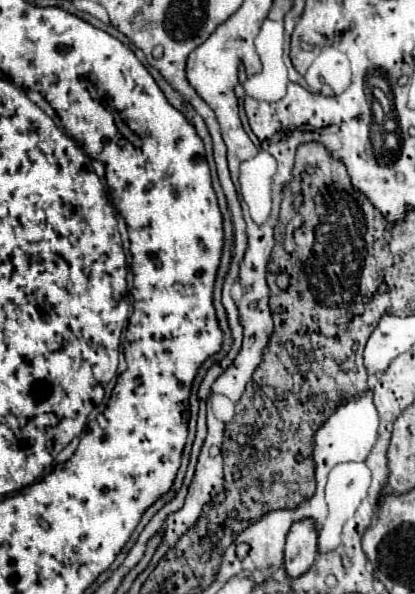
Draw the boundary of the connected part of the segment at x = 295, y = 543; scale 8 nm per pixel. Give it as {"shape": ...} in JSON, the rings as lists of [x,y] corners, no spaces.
{"shape":[[[310,519],[296,521],[286,537],[284,549],[284,569],[290,577],[306,573],[314,559],[318,557],[318,535],[314,533],[314,523]]]}

